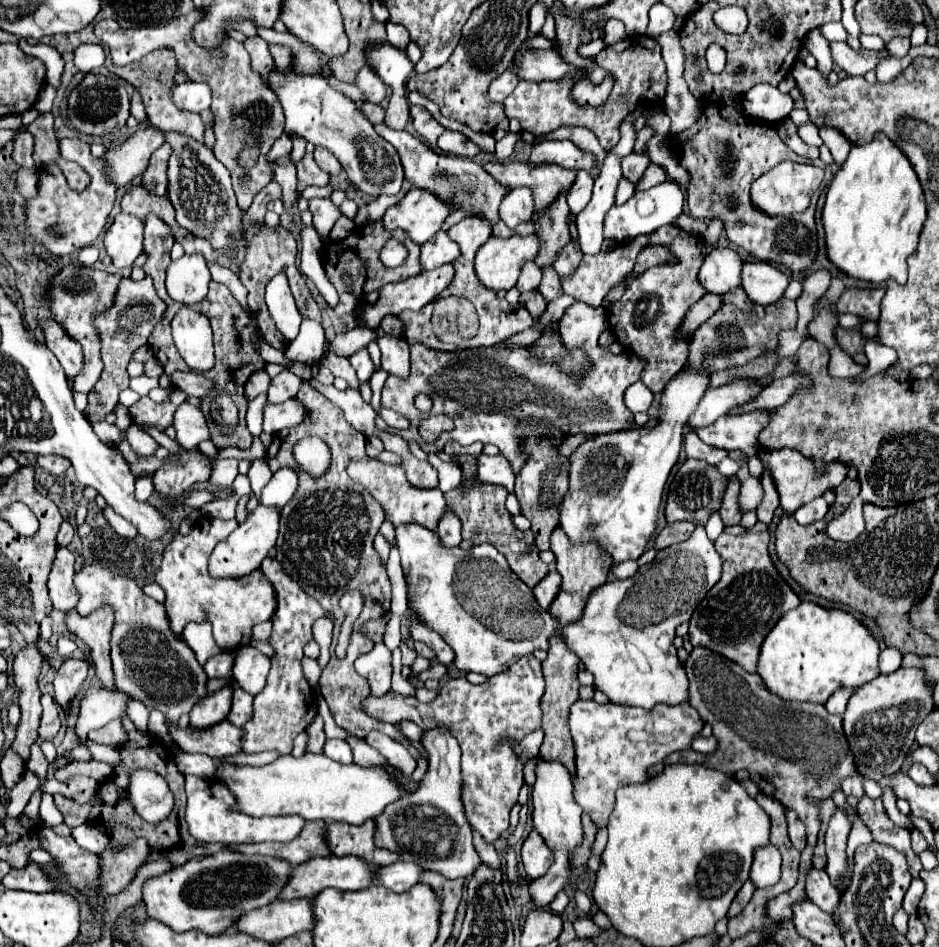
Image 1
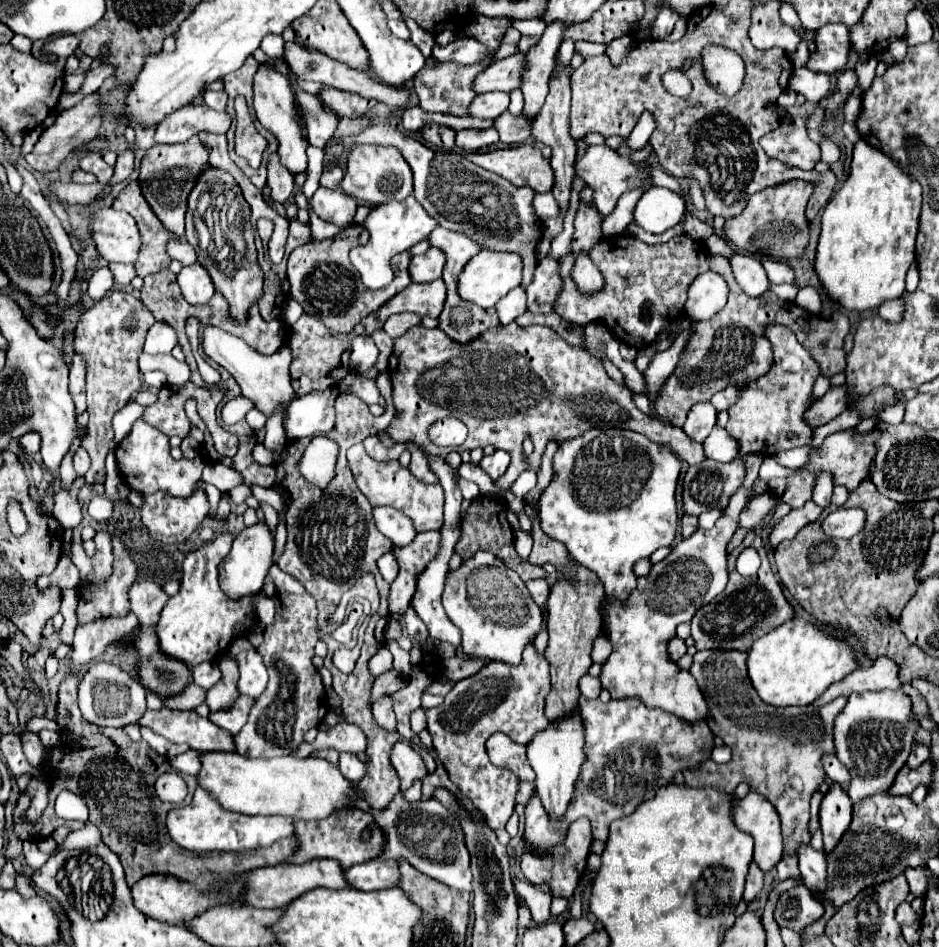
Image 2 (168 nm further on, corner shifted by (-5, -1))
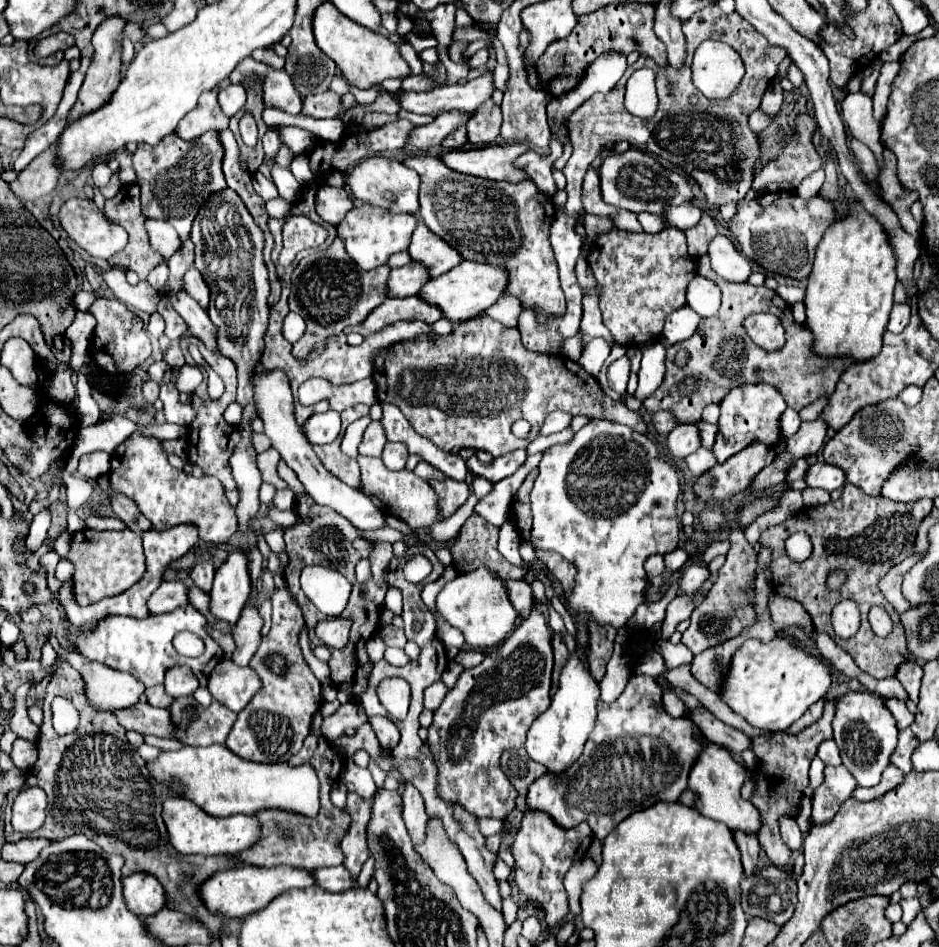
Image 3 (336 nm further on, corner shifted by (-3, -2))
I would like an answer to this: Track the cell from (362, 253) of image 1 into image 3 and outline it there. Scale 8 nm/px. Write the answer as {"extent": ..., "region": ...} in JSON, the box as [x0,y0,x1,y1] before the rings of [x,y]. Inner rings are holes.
{"extent":[290,237,390,359],"region":[[[338,237],[326,251],[318,251],[304,257],[292,273],[290,311],[296,311],[304,317],[306,331],[300,337],[300,341],[294,343],[292,355],[296,359],[306,359],[314,343],[322,343],[328,337],[340,335],[348,325],[362,323],[370,315],[370,311],[374,311],[378,305],[382,305],[388,299],[388,291],[386,291],[388,275],[390,275],[388,265],[382,265],[370,273],[352,267],[352,275],[350,275],[350,257],[346,255],[346,249],[342,247],[342,239]]]}

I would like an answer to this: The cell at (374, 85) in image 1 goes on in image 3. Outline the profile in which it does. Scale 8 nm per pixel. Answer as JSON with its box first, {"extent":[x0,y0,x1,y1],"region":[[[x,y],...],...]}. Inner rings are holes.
{"extent":[302,91,342,119],"region":[[[324,91],[320,95],[306,95],[302,113],[314,119],[338,119],[342,111],[342,97],[334,91]]]}

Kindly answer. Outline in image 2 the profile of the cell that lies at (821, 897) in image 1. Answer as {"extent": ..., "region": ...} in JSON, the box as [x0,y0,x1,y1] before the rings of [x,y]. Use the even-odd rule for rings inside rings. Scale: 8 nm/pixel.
{"extent":[798,844,826,890],"region":[[[810,844],[798,848],[798,866],[804,876],[804,884],[810,890],[824,890],[826,886],[826,858],[824,852],[814,850]]]}

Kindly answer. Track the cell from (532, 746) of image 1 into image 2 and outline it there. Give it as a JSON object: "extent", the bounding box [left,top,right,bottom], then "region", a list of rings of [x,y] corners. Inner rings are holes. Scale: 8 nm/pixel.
{"extent":[488,734,536,782],"region":[[[492,734],[488,744],[488,756],[492,760],[494,766],[502,766],[512,770],[520,780],[528,780],[534,782],[536,774],[532,770],[532,766],[526,760],[526,746],[517,744],[508,738],[506,734]]]}

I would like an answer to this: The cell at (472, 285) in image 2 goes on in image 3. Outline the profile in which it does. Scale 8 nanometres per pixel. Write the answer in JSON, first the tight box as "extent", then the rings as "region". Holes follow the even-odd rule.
{"extent":[420,261,508,321],"region":[[[462,261],[452,271],[430,279],[422,289],[420,297],[424,297],[428,303],[442,309],[446,319],[458,321],[466,317],[474,317],[478,313],[484,313],[490,305],[494,305],[508,287],[508,271],[504,267],[492,267],[488,263],[474,263],[474,261]]]}

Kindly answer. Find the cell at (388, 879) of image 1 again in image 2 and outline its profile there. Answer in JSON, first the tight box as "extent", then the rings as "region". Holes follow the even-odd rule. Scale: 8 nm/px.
{"extent":[346,860,400,890],"region":[[[368,860],[346,870],[346,882],[356,890],[382,890],[398,886],[400,872],[396,870],[396,860]]]}

